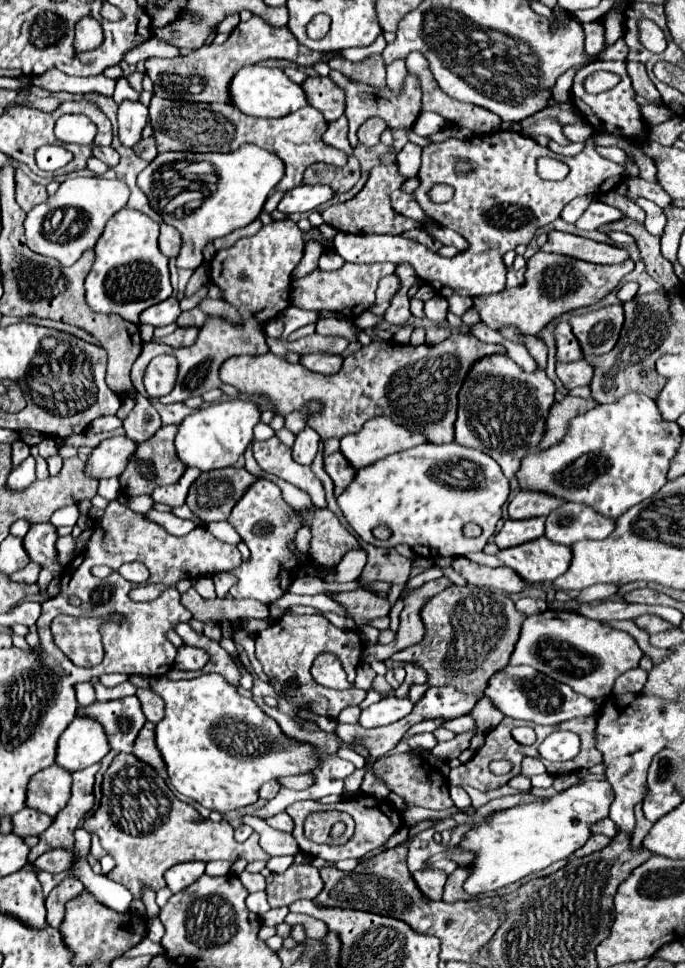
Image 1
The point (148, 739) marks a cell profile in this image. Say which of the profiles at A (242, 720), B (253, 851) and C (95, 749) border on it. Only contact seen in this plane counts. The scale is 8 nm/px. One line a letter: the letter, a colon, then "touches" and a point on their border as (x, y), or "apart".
A: touches (160, 752)
B: touches (150, 766)
C: apart

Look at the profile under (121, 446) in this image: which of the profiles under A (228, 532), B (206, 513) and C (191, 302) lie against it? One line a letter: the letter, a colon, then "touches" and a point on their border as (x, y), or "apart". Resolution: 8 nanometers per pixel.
A: apart
B: apart
C: apart

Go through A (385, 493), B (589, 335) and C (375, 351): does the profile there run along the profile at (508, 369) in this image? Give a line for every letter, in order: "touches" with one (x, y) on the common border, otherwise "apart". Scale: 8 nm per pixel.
A: touches (486, 454)
B: apart
C: touches (462, 385)

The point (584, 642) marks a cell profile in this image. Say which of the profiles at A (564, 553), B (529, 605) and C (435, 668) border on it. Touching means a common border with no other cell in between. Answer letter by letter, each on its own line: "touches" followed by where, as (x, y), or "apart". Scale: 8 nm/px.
A: apart
B: touches (538, 612)
C: touches (516, 639)

